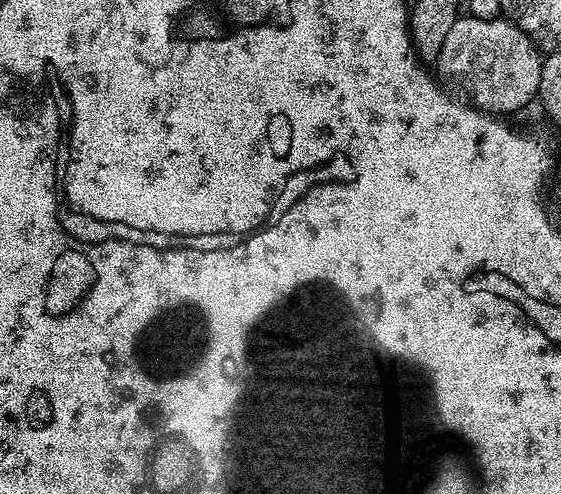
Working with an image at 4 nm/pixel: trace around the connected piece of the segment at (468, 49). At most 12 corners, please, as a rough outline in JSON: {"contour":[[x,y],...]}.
{"contour":[[459,16],[437,73],[507,116],[537,99],[543,55],[505,17]]}

